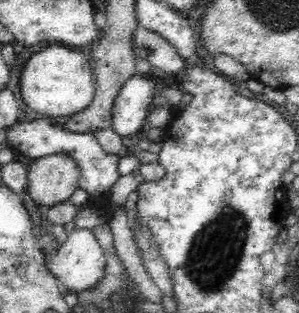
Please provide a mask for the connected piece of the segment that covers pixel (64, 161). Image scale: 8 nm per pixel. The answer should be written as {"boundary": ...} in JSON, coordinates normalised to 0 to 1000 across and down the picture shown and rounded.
{"boundary":[[[207,482],[110,508],[90,550],[90,607],[120,649],[164,665],[247,620],[268,550],[247,498]]]}

